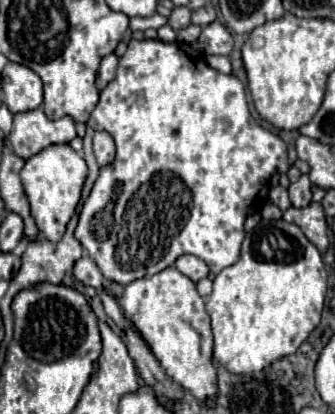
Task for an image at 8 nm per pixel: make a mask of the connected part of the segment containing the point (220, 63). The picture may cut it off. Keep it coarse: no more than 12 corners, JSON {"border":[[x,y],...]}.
{"border":[[206,56],[206,64],[218,72],[230,74],[228,56]]}

